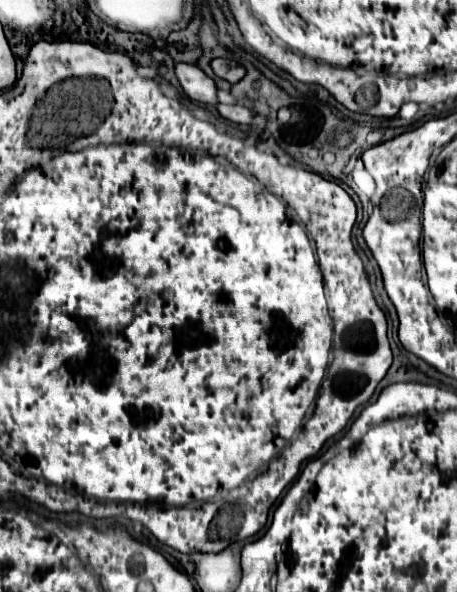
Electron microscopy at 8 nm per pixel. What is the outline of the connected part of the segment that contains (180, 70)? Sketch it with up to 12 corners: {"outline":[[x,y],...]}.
{"outline":[[177,64],[185,94],[217,106],[215,82],[195,64]]}

